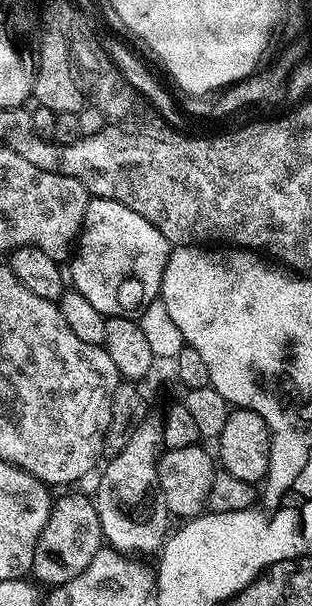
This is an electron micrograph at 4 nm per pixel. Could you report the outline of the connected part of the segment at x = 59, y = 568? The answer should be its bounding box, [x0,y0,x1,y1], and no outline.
[31,495,104,585]

